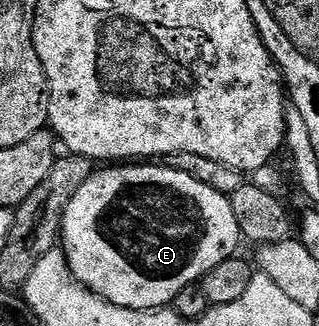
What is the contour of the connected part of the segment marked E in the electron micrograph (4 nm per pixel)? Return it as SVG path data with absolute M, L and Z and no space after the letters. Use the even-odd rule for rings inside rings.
M118 163L113 167L99 169L102 169L99 173L98 170L91 172L66 204L66 210L60 218L60 249L66 252L64 260L70 269L71 277L108 303L125 309L152 310L173 306L176 295L180 295L184 287L201 282L202 276L212 271L212 267L224 263L239 252L238 241L243 240L242 228L236 223L236 211L232 211L232 203L227 194L207 187L204 183L200 183L200 179L192 179L192 175L184 175L184 171L176 171L165 163Z

